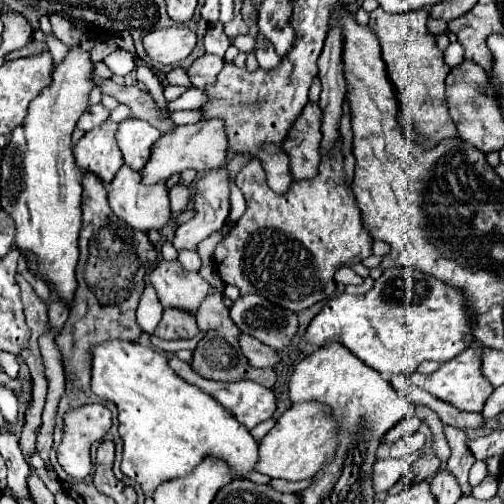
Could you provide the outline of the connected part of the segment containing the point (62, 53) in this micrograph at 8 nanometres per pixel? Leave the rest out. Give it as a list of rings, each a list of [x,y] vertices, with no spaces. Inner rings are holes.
[[[45,34],[46,44],[53,58],[53,66],[61,63],[69,52],[69,46],[59,41],[53,34]]]

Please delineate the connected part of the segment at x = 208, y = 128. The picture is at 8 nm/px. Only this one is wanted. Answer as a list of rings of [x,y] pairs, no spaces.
[[[219,118],[177,126],[169,134],[163,134],[161,140],[153,146],[151,160],[143,168],[143,182],[153,184],[159,180],[167,180],[173,172],[183,172],[187,168],[193,168],[199,174],[217,170],[225,166],[227,154],[229,154],[229,142],[225,140],[225,122],[221,122]]]

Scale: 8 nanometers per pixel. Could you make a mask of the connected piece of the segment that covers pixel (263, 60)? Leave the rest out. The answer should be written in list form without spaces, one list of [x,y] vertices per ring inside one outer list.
[[[261,36],[261,46],[257,50],[257,62],[259,62],[261,70],[273,70],[281,62],[281,58],[277,56],[277,52],[273,50],[271,42],[265,36]]]

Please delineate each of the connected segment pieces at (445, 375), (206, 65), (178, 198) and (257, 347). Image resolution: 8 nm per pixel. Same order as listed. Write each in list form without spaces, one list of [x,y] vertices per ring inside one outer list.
[[[471,346],[471,348],[467,348],[465,352],[461,352],[457,358],[453,358],[453,360],[441,364],[441,368],[439,368],[437,372],[433,372],[433,374],[419,374],[419,372],[413,372],[413,374],[409,376],[409,380],[411,380],[415,386],[419,386],[419,388],[431,392],[433,396],[437,396],[437,398],[441,398],[441,400],[453,404],[453,406],[459,408],[459,410],[481,412],[483,406],[485,406],[485,402],[487,402],[487,398],[489,398],[491,392],[493,392],[491,382],[489,382],[489,380],[483,376],[483,372],[481,372],[481,364],[483,364],[483,348],[481,348],[481,346]]]
[[[205,53],[193,62],[193,66],[187,70],[187,74],[195,88],[205,90],[205,86],[217,82],[217,74],[221,72],[223,66],[225,66],[225,60],[221,56]]]
[[[179,182],[179,184],[175,184],[175,186],[169,190],[171,210],[173,210],[175,214],[183,212],[183,210],[189,206],[191,196],[193,196],[193,192],[191,192],[191,184],[181,184],[181,182]]]
[[[241,334],[239,344],[241,344],[243,354],[255,368],[275,368],[281,360],[275,350],[271,350],[269,346],[265,346],[263,342],[259,342],[257,338],[253,338],[249,334]]]

